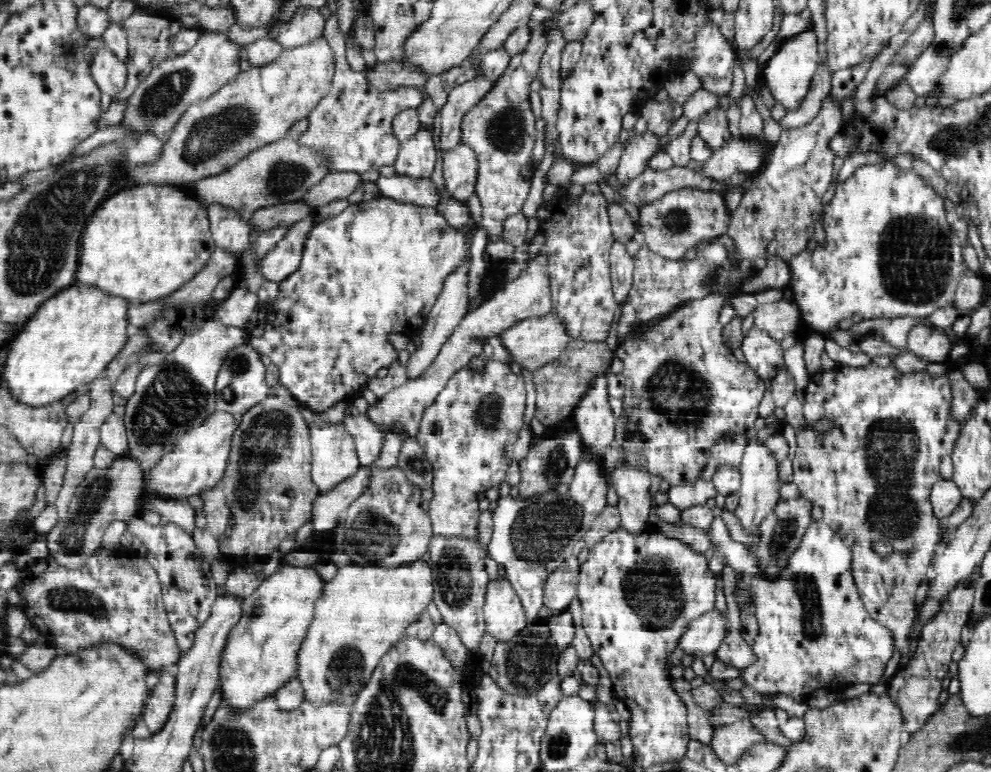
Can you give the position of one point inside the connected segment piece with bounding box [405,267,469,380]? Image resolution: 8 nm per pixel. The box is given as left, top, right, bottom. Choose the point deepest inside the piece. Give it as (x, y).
(450, 309)

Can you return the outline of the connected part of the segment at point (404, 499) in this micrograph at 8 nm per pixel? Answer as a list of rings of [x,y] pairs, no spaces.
[[[398,467],[368,469],[368,484],[362,494],[344,511],[344,517],[339,526],[342,528],[342,546],[344,552],[351,557],[351,562],[370,563],[392,568],[393,565],[404,564],[427,555],[431,538],[433,537],[433,524],[429,511],[429,501],[422,498],[421,488],[408,483]]]

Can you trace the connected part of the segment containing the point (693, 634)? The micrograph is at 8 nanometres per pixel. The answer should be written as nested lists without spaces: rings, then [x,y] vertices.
[[[712,609],[691,624],[690,631],[683,636],[680,647],[684,648],[687,654],[696,656],[716,653],[730,633],[728,609],[726,612]]]

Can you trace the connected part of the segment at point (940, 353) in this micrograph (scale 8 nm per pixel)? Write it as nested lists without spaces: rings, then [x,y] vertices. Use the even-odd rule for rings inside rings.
[[[919,326],[913,328],[908,335],[906,352],[919,356],[930,363],[945,363],[949,359],[952,346],[952,341],[940,331]]]

